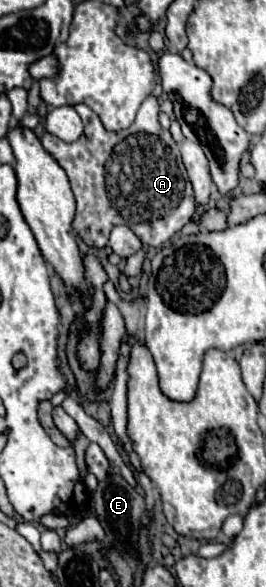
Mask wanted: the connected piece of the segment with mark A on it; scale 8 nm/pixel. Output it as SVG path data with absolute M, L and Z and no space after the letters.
M149 95L141 103L131 127L121 133L109 133L87 105L77 105L75 109L83 117L85 125L85 131L77 141L65 143L51 133L45 133L41 139L45 151L55 157L69 177L71 191L77 201L73 221L75 233L89 247L103 249L109 241L109 231L115 225L125 225L141 239L141 243L161 247L191 221L195 201L181 161L165 159L165 143L175 141L159 123L161 109L157 99Z

